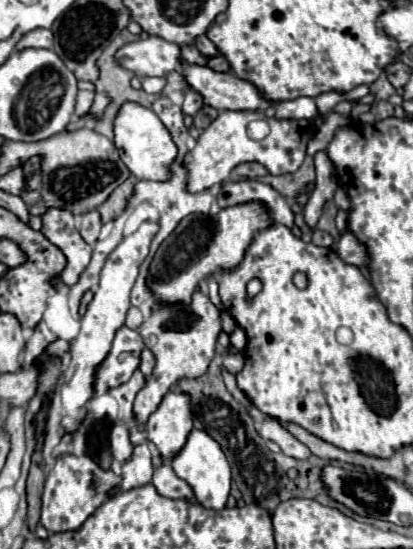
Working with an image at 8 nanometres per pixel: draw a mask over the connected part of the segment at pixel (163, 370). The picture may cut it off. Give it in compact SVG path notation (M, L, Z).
M197 290L193 296L193 302L189 306L185 304L171 304L171 306L153 306L153 312L149 320L143 324L141 336L145 340L145 346L153 350L157 364L151 374L151 380L145 382L145 386L139 390L135 404L133 404L133 414L141 426L147 424L147 418L151 412L157 410L161 398L167 394L167 390L179 382L181 378L195 378L201 376L211 358L215 356L215 344L217 336L221 332L221 318L219 310L209 302L209 298Z

